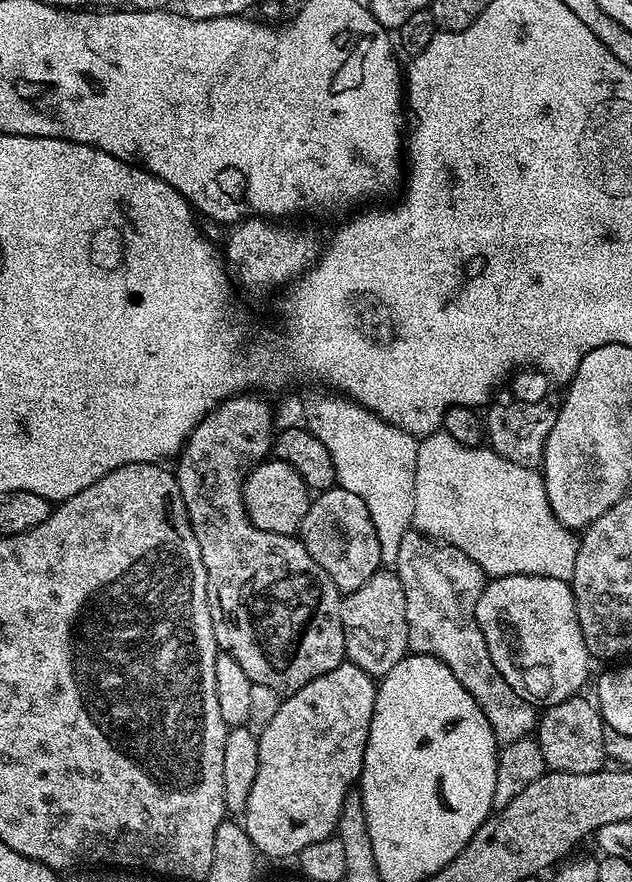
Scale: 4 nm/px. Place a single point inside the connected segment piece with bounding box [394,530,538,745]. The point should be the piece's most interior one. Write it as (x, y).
(442, 586)

